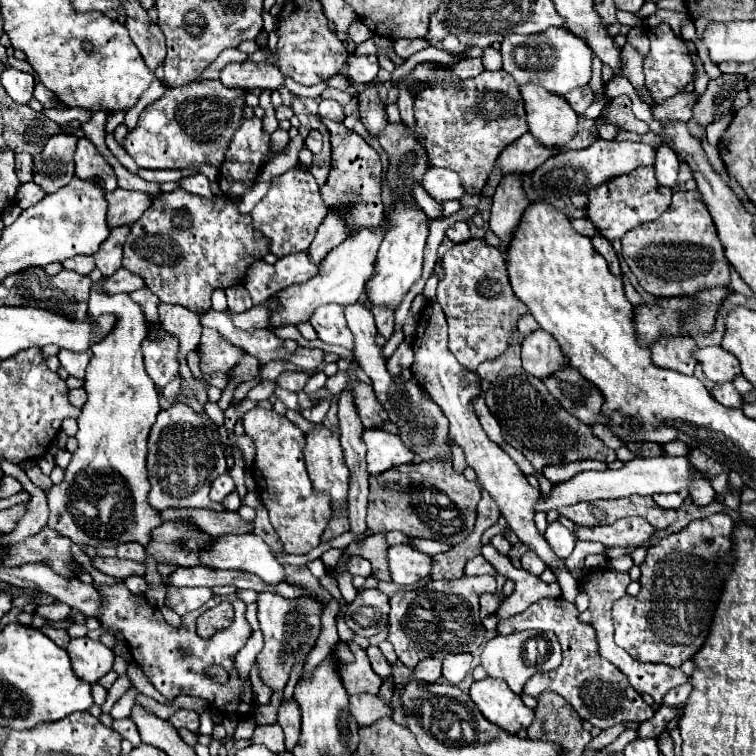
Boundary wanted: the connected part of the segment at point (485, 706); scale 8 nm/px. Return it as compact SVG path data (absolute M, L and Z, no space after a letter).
M484 678L472 682L470 698L476 702L480 712L500 728L516 734L520 728L528 728L534 720L534 710L530 710L518 694L514 694L504 680Z

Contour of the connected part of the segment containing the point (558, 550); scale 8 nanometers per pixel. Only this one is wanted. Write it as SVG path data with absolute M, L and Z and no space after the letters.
M552 522L552 524L548 524L548 530L546 530L546 540L548 540L548 544L550 544L550 548L554 550L554 554L558 556L558 558L568 558L570 554L572 554L572 550L574 550L574 544L576 544L576 538L574 538L574 534L566 528L566 526L562 526L560 522Z

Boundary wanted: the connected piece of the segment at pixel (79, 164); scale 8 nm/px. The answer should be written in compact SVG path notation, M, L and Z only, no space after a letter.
M88 138L78 140L74 160L76 160L76 176L80 180L96 180L96 184L100 184L104 192L112 192L118 188L112 166L102 158L102 154Z

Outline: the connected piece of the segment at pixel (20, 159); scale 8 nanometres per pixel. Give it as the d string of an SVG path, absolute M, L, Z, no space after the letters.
M16 154L16 172L18 172L18 180L20 182L32 182L32 156L28 154Z

